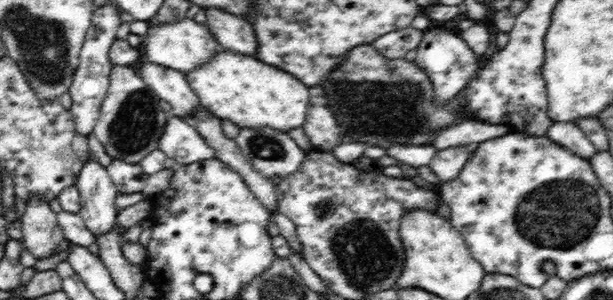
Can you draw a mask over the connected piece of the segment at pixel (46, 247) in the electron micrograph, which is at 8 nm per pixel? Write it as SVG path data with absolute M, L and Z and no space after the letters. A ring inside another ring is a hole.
M31 198L26 204L27 208L20 219L22 246L39 260L50 258L65 239L57 213L43 199Z

